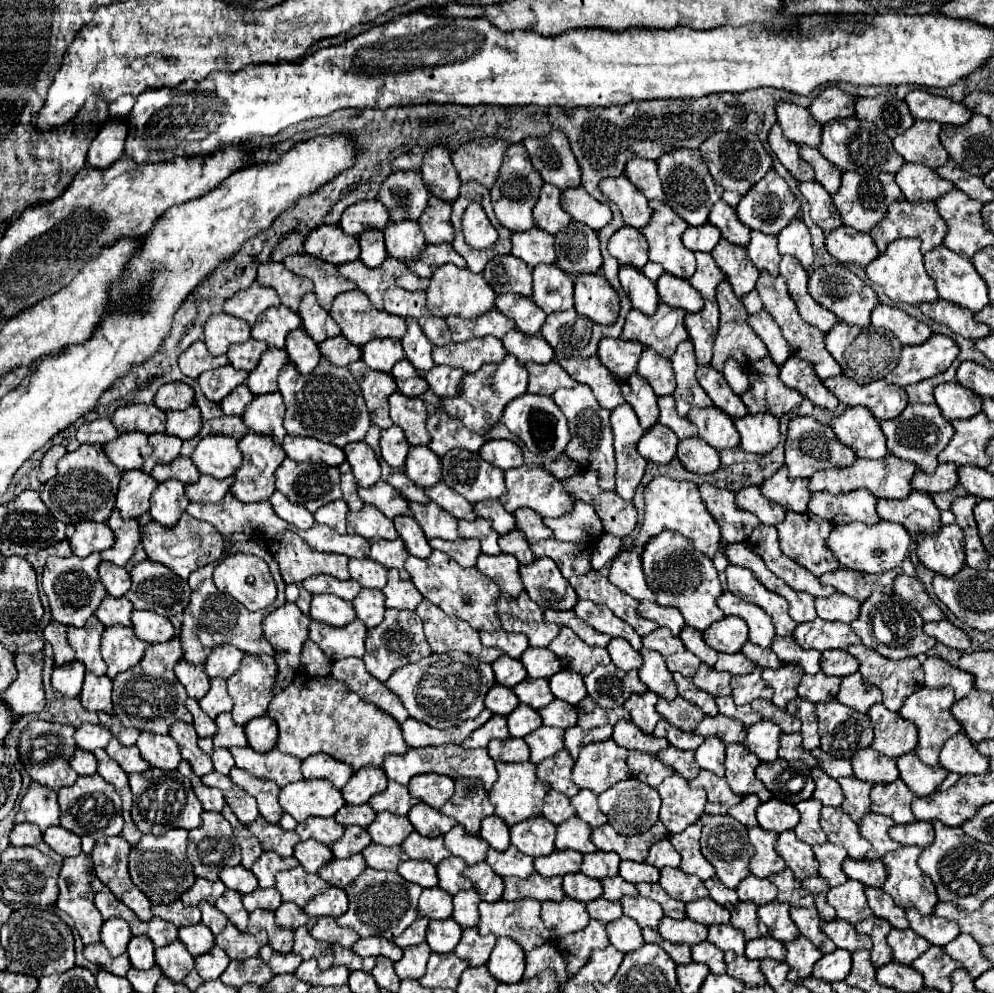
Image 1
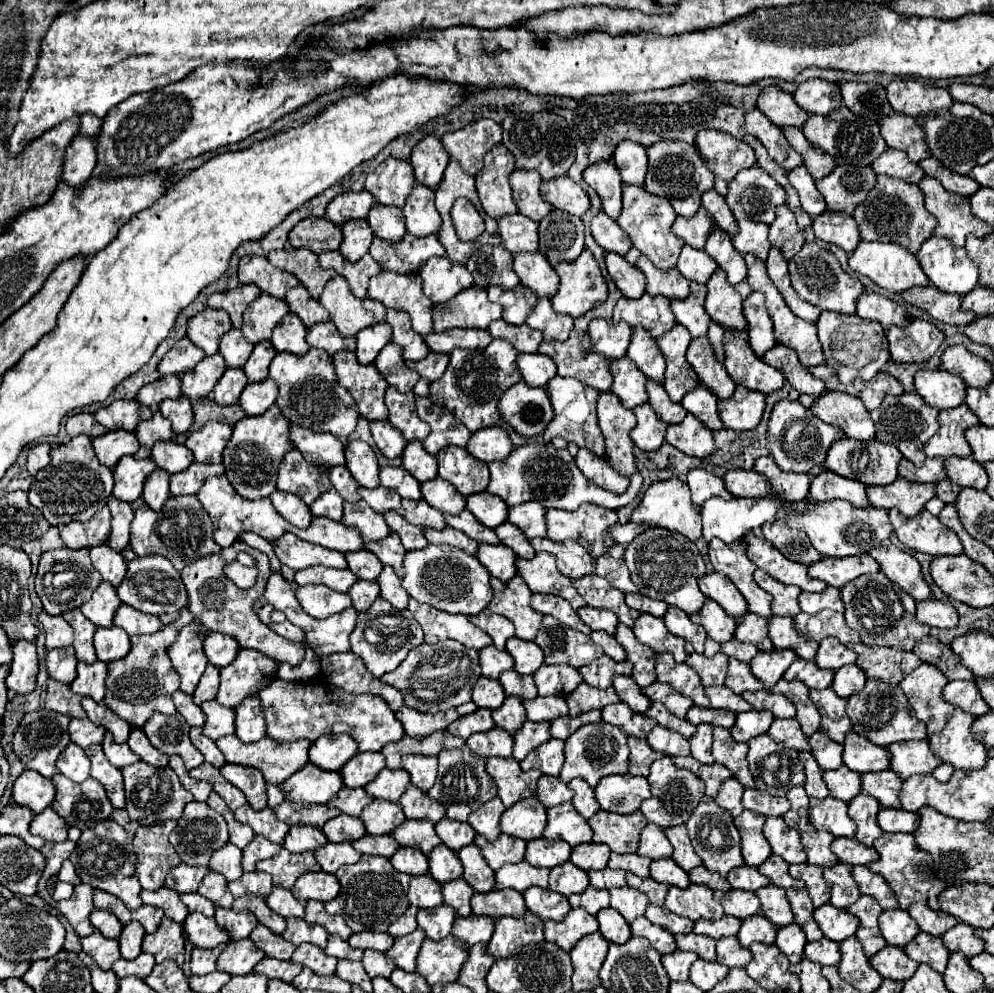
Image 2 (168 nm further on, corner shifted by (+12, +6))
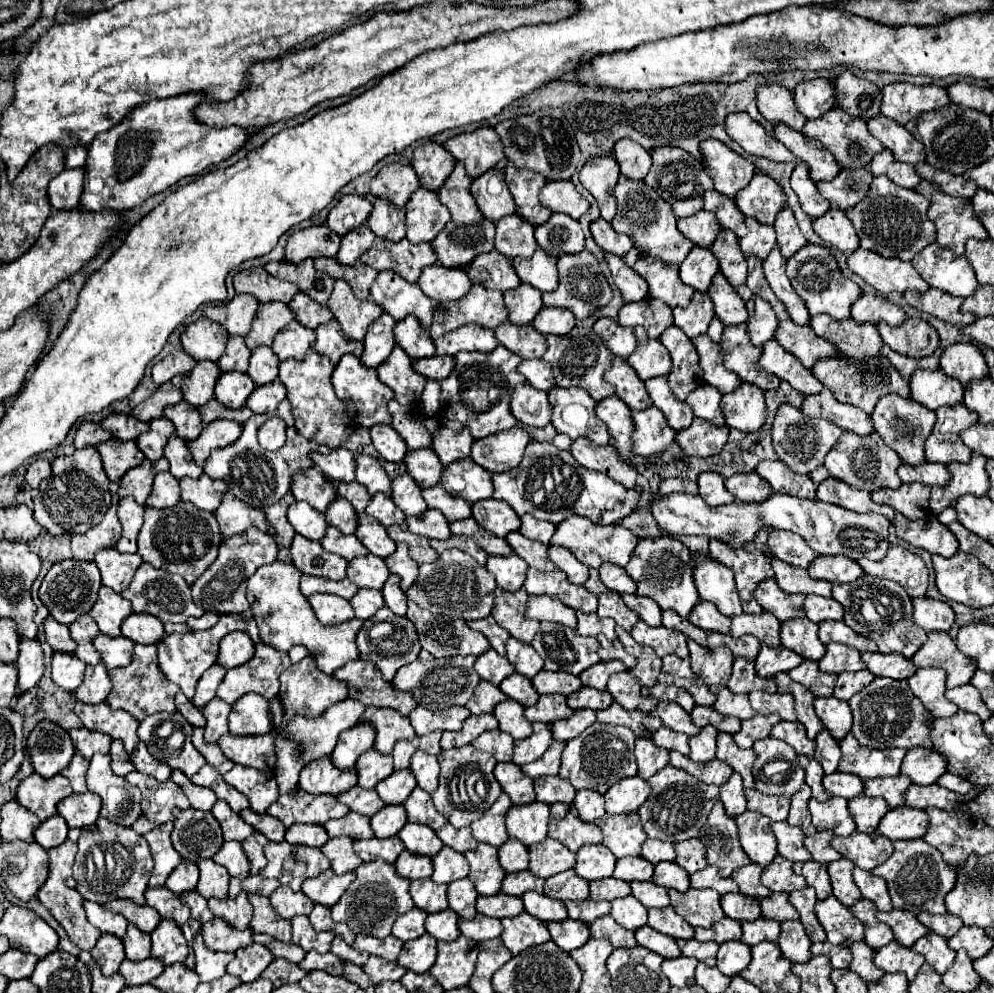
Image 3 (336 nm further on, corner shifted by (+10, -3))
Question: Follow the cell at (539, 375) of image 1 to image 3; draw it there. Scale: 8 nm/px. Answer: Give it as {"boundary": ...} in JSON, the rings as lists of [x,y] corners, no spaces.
{"boundary":[[[522,360],[522,364],[518,366],[518,372],[538,390],[550,390],[556,386],[554,382],[554,374],[548,362],[544,360]]]}

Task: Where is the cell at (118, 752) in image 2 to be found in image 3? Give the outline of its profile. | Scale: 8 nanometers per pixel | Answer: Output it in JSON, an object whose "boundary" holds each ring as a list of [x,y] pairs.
{"boundary":[[[114,740],[114,742],[112,742],[110,758],[112,758],[112,770],[114,770],[118,776],[126,776],[128,772],[134,770],[134,764],[130,762],[130,758],[128,758],[126,750],[122,748],[122,742],[120,742],[120,740]]]}

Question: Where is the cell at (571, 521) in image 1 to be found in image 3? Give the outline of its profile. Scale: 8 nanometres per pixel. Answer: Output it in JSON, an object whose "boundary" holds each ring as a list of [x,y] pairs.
{"boundary":[[[568,516],[566,520],[562,520],[556,526],[556,532],[554,532],[550,544],[568,548],[588,568],[600,568],[600,564],[604,564],[604,562],[614,562],[618,566],[624,566],[628,562],[628,558],[632,556],[634,546],[638,544],[638,538],[630,530],[622,528],[620,524],[598,526],[582,516]]]}

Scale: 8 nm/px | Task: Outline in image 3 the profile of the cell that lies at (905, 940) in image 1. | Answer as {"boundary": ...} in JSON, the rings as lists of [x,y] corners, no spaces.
{"boundary":[[[892,910],[892,912],[878,912],[878,920],[888,924],[896,936],[896,942],[910,948],[922,934],[926,934],[926,928],[918,924],[916,916],[910,912],[902,910]]]}

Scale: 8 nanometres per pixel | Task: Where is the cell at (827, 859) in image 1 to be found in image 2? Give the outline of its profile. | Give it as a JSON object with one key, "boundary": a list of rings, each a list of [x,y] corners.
{"boundary":[[[808,831],[802,833],[802,845],[806,849],[808,855],[808,863],[812,865],[834,865],[836,863],[836,855],[832,855],[830,851],[830,843],[834,841],[834,835],[828,831]]]}

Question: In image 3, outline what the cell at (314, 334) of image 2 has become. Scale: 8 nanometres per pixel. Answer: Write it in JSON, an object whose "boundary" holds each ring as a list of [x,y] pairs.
{"boundary":[[[336,320],[316,328],[316,340],[312,344],[312,350],[328,356],[334,364],[338,364],[338,360],[348,352],[352,352],[354,356],[360,356],[362,348],[364,348],[362,342],[354,342],[344,336],[344,332]]]}

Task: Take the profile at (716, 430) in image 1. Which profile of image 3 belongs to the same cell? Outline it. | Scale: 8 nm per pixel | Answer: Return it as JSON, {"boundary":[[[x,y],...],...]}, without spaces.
{"boundary":[[[700,386],[686,398],[686,404],[692,408],[696,418],[702,418],[714,426],[724,426],[724,416],[720,410],[722,394],[714,386]]]}

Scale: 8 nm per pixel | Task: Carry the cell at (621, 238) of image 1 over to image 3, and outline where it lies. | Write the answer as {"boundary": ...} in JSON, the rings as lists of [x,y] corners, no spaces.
{"boundary":[[[598,218],[594,224],[590,224],[590,232],[594,234],[596,244],[610,254],[616,254],[620,258],[624,258],[628,254],[628,250],[634,246],[632,240],[626,234],[618,234],[614,232],[614,228],[610,226],[610,222]]]}

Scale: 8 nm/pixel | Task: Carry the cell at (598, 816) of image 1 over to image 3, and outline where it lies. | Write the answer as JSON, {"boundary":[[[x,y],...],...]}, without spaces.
{"boundary":[[[578,790],[574,806],[584,822],[594,822],[602,814],[606,814],[604,812],[604,796],[594,790]]]}

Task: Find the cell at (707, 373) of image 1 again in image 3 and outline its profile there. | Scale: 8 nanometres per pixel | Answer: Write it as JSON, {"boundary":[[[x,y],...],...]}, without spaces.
{"boundary":[[[698,336],[698,340],[692,340],[692,344],[698,350],[700,368],[704,372],[706,384],[718,388],[720,394],[730,394],[742,384],[730,370],[724,368],[722,348],[718,342],[712,342],[708,336]]]}

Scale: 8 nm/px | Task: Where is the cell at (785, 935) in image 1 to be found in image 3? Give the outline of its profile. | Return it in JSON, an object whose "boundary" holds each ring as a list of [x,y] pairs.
{"boundary":[[[772,892],[770,896],[760,898],[758,902],[762,906],[762,916],[768,920],[776,920],[776,922],[798,920],[798,912],[788,902],[788,894],[784,894],[784,892]]]}

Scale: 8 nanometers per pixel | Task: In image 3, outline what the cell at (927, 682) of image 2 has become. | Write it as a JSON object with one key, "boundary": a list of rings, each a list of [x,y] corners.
{"boundary":[[[918,668],[916,674],[908,680],[908,686],[914,696],[934,718],[950,718],[958,712],[958,706],[944,696],[944,682],[946,672],[942,672],[942,668]]]}

